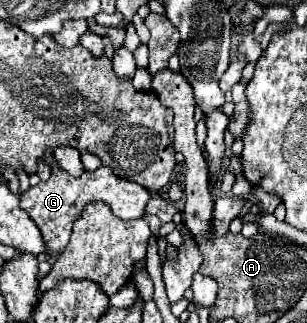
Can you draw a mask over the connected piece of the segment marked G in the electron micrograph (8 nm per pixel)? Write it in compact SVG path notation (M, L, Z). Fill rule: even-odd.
M45 152L45 160L51 166L51 178L47 182L39 182L37 186L31 186L27 192L23 192L19 204L41 230L45 244L49 244L49 252L45 252L47 258L55 258L63 252L63 248L67 246L69 236L71 236L73 220L77 220L77 216L83 212L85 204L105 202L111 208L111 212L121 220L139 220L145 216L151 194L141 184L133 184L129 180L117 178L105 166L97 168L95 172L85 172L83 176L75 178L57 164L57 160L51 152Z

